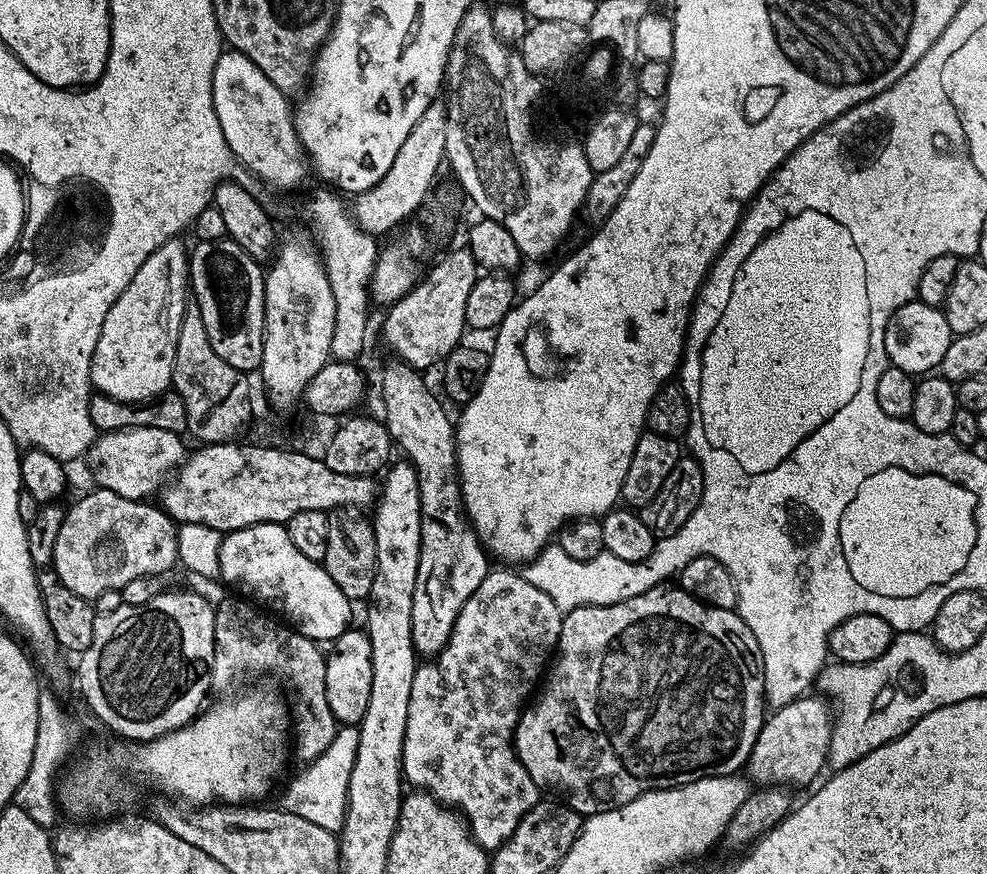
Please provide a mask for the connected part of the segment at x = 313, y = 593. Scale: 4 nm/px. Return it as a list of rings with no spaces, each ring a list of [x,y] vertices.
[[[255,524],[227,533],[220,542],[218,562],[221,581],[241,588],[236,590],[261,605],[269,604],[264,606],[306,638],[331,642],[347,632],[353,623],[353,601],[338,590],[334,578],[330,578],[321,561],[306,558],[306,554],[294,547],[283,524]]]

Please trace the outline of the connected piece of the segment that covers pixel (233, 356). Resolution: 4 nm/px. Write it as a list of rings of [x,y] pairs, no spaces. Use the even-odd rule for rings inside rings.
[[[227,238],[222,240],[202,240],[191,249],[188,258],[188,274],[190,292],[194,303],[200,307],[202,322],[206,322],[206,334],[210,338],[210,346],[214,346],[214,354],[222,358],[222,362],[230,362],[245,374],[252,374],[259,369],[262,362],[262,346],[264,345],[264,272],[261,265],[240,244]]]

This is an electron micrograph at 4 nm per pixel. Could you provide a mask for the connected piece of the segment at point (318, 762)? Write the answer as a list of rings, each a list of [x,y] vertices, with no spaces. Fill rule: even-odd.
[[[344,726],[336,731],[334,742],[330,742],[318,758],[301,767],[304,769],[285,786],[278,800],[279,807],[290,814],[298,814],[298,818],[306,818],[306,822],[314,822],[314,826],[322,826],[322,830],[339,833],[348,809],[350,770],[354,770],[354,758],[358,754],[359,733],[356,726]]]

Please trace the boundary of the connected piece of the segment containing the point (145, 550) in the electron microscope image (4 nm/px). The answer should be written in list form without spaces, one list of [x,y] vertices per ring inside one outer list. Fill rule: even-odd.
[[[99,486],[93,487],[93,489],[93,492],[86,493],[73,508],[69,507],[67,511],[65,511],[62,530],[58,530],[58,542],[54,542],[54,554],[52,555],[51,568],[56,571],[58,578],[62,582],[62,586],[66,586],[66,590],[70,590],[74,594],[78,594],[90,602],[96,602],[99,596],[104,596],[107,592],[114,591],[115,588],[121,588],[121,590],[127,589],[128,584],[134,582],[134,578],[142,578],[143,576],[164,576],[168,574],[168,571],[170,571],[172,567],[177,567],[178,538],[176,537],[176,530],[178,525],[163,508],[152,502],[122,498],[122,494],[114,494],[114,490],[106,490]]]

